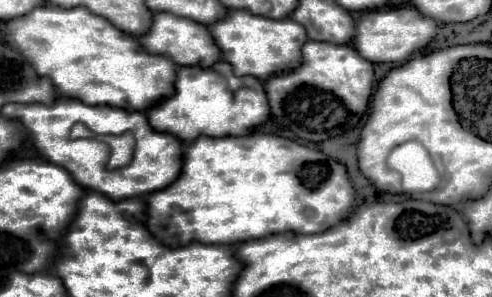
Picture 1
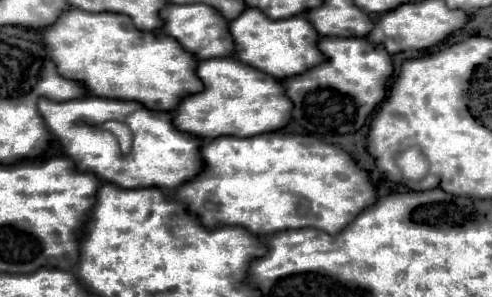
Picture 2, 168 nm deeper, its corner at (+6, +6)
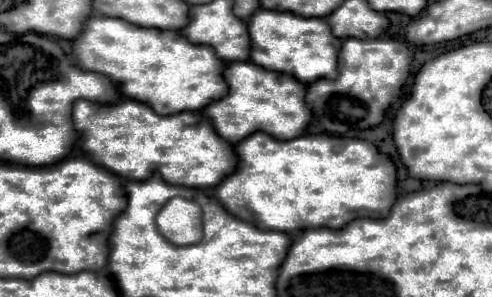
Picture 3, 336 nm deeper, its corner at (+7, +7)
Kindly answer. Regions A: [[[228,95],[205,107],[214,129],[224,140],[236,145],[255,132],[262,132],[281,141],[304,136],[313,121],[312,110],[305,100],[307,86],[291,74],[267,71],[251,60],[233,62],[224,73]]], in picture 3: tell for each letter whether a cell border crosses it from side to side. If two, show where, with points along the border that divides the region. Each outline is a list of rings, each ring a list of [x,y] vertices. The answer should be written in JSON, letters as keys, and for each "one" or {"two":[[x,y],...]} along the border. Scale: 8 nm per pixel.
{"A":"one"}

